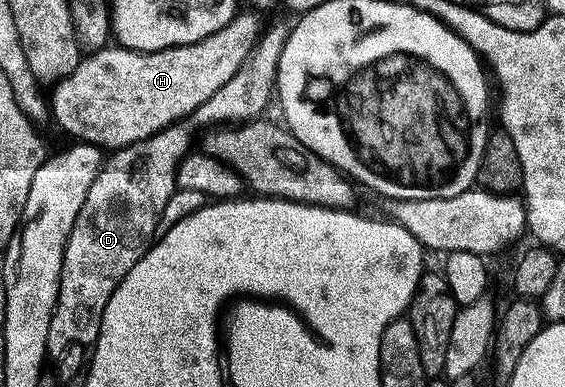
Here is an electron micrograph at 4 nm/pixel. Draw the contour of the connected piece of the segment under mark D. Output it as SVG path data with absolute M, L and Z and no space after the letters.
M176 124L146 141L117 150L111 156L114 158L111 161L109 158L103 164L96 183L92 183L92 191L88 191L88 199L80 211L80 219L76 219L76 227L68 239L66 248L62 286L50 332L50 344L55 350L63 351L70 345L85 347L97 345L98 337L102 333L104 311L112 295L132 271L132 267L136 267L136 263L140 263L140 259L144 259L144 255L155 244L160 233L164 211L174 198L174 194L179 192L178 167L192 149L190 133L182 128L186 127Z

